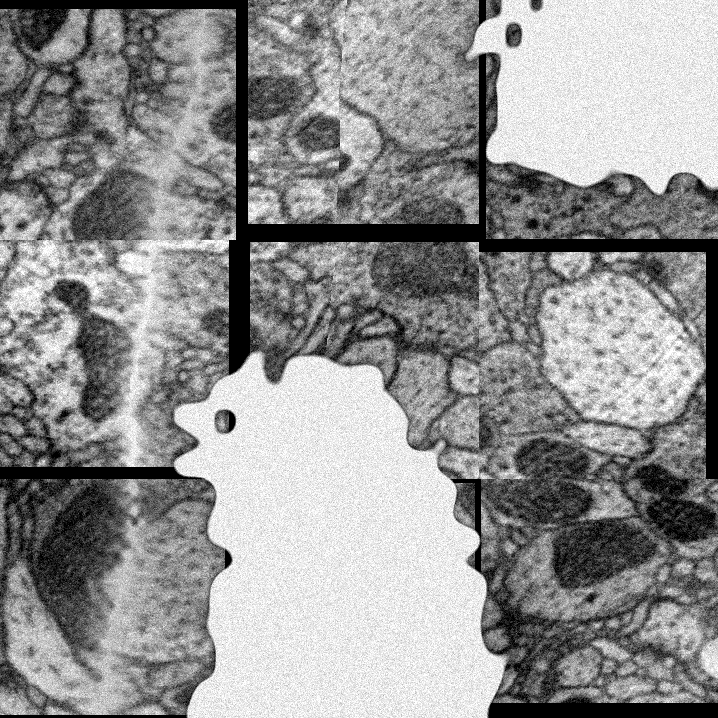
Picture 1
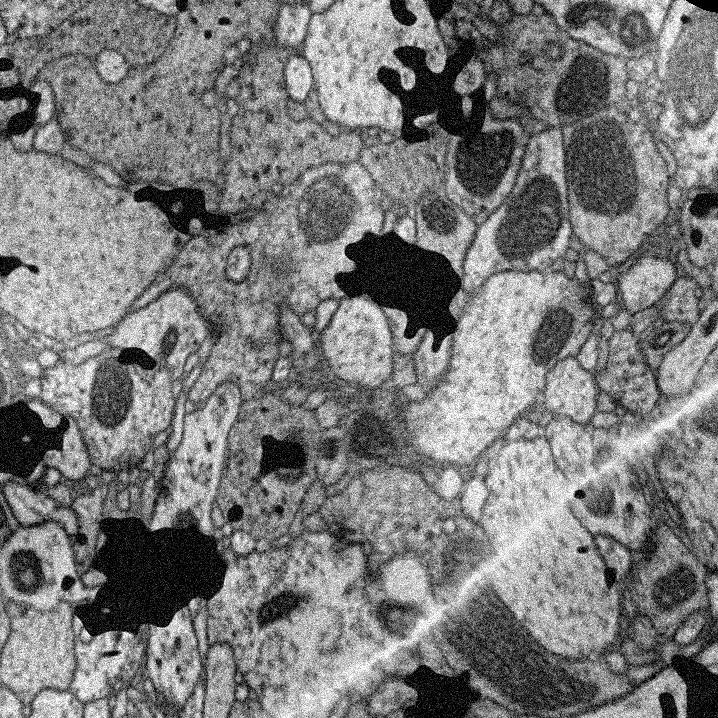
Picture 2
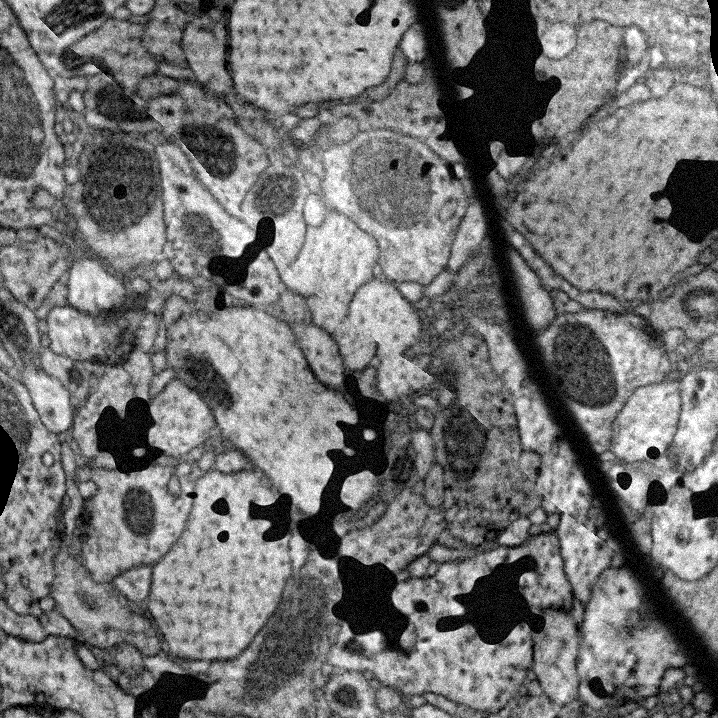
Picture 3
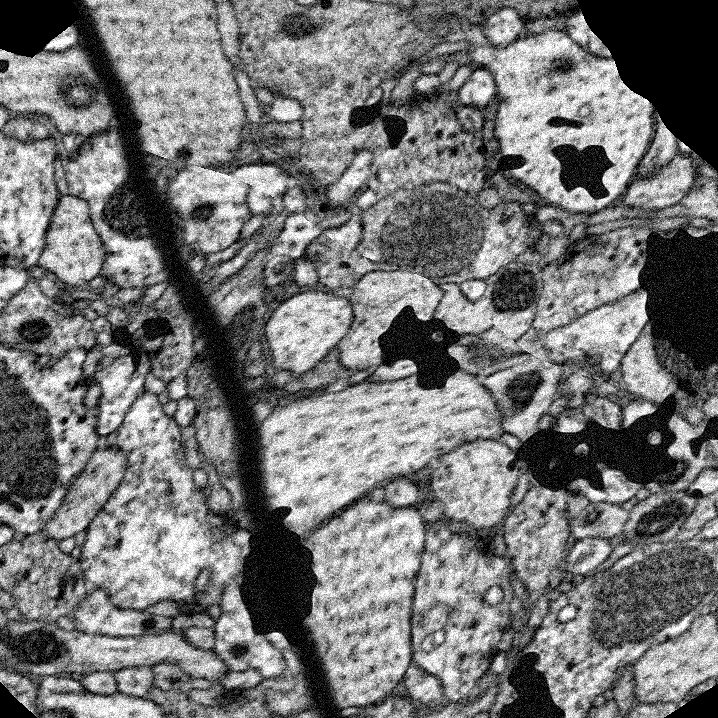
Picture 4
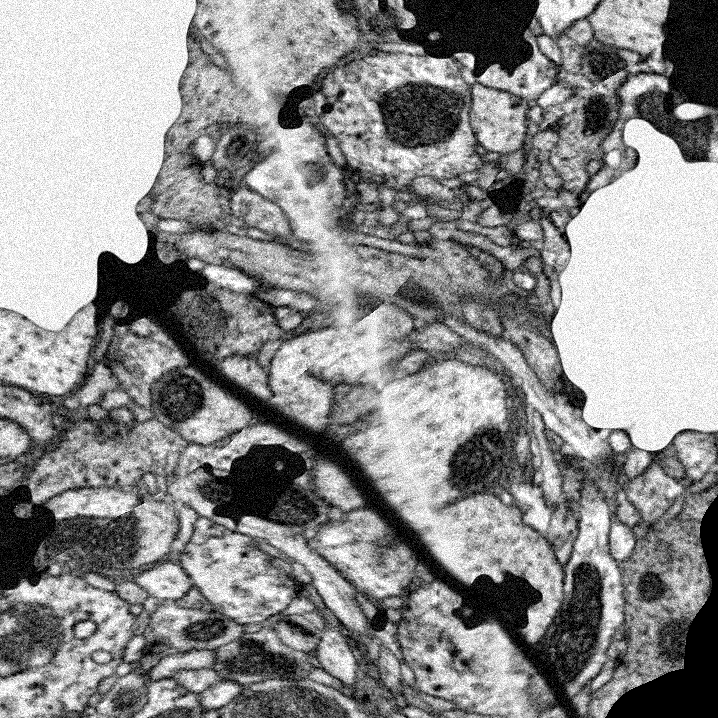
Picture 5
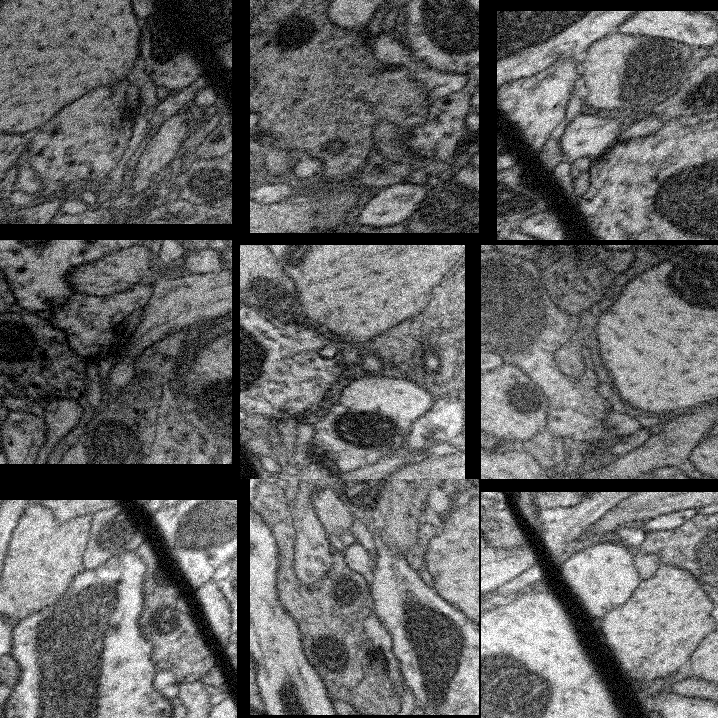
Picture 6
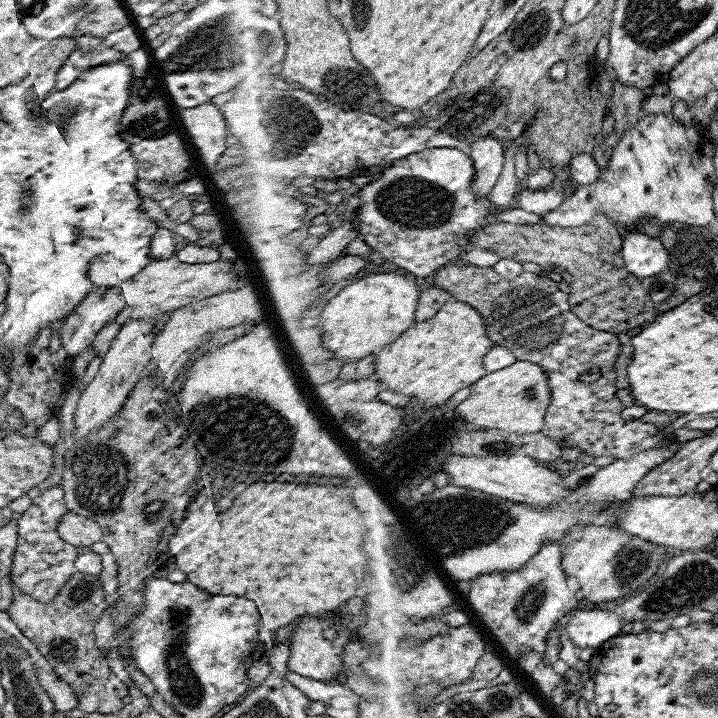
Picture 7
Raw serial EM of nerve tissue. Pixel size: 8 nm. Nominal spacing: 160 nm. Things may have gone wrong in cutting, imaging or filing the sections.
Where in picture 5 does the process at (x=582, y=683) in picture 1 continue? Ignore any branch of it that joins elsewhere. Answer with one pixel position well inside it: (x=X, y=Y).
(x=172, y=631)

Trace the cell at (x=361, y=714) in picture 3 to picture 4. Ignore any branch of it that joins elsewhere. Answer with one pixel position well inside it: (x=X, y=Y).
(x=240, y=641)

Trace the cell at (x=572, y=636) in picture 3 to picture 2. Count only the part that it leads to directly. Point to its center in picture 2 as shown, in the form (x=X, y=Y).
(x=220, y=688)

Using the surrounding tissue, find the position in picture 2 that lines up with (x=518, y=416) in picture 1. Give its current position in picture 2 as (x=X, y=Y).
(x=433, y=182)

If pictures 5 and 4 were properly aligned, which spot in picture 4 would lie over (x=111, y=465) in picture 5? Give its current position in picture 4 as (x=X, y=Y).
(x=613, y=279)

